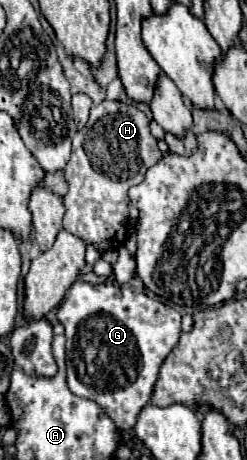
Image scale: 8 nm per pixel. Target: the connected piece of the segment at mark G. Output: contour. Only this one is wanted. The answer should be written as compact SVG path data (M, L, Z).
M75 280L67 290L61 306L57 308L57 320L65 326L67 336L67 386L73 394L97 402L105 414L121 430L131 430L137 422L137 414L149 404L159 368L167 354L175 348L181 334L181 314L147 296L145 292L133 292L127 284L89 284Z

